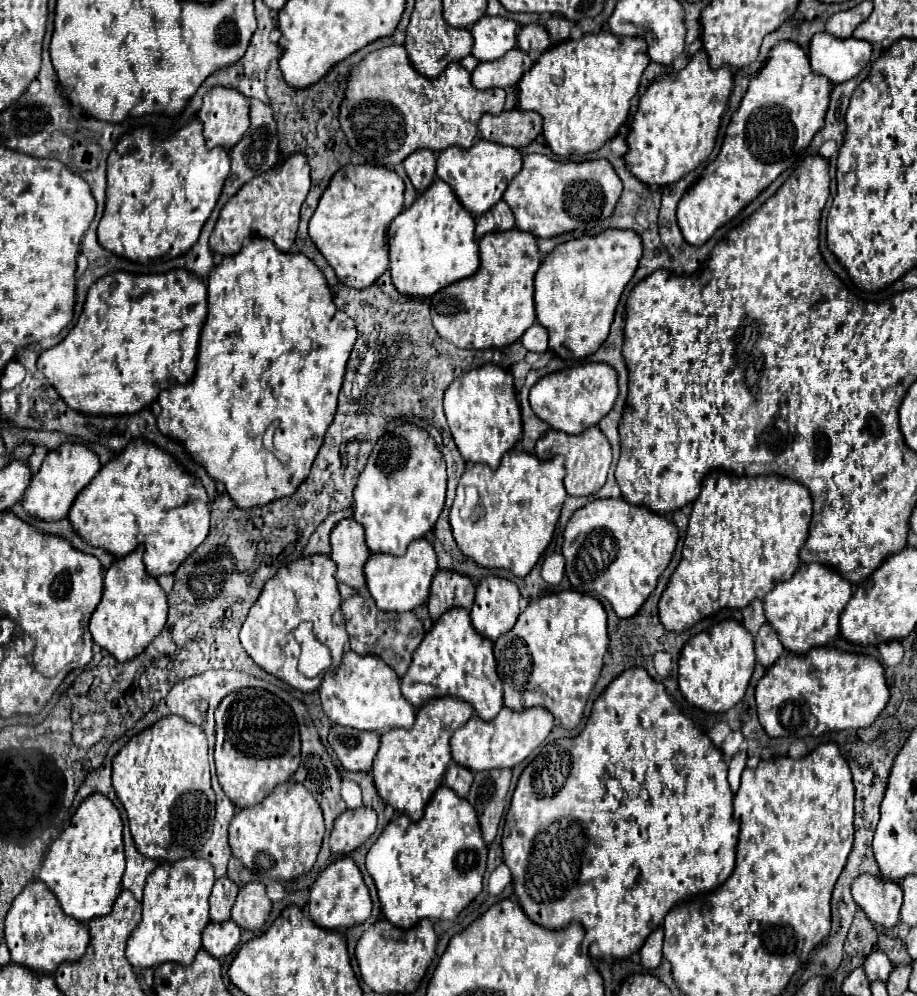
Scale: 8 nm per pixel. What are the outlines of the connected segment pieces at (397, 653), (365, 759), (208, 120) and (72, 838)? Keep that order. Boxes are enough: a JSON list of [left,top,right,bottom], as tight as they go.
[[342,594,424,678],[328,726,380,772],[198,88,250,150],[38,792,124,922]]

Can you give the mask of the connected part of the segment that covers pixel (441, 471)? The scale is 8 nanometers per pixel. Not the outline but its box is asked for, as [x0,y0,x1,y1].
[354,424,446,556]

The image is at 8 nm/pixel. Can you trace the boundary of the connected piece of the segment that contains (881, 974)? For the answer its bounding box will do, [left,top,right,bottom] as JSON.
[864,950,892,980]

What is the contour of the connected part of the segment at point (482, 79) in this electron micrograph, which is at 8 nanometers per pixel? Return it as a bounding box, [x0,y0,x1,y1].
[472,48,534,90]

